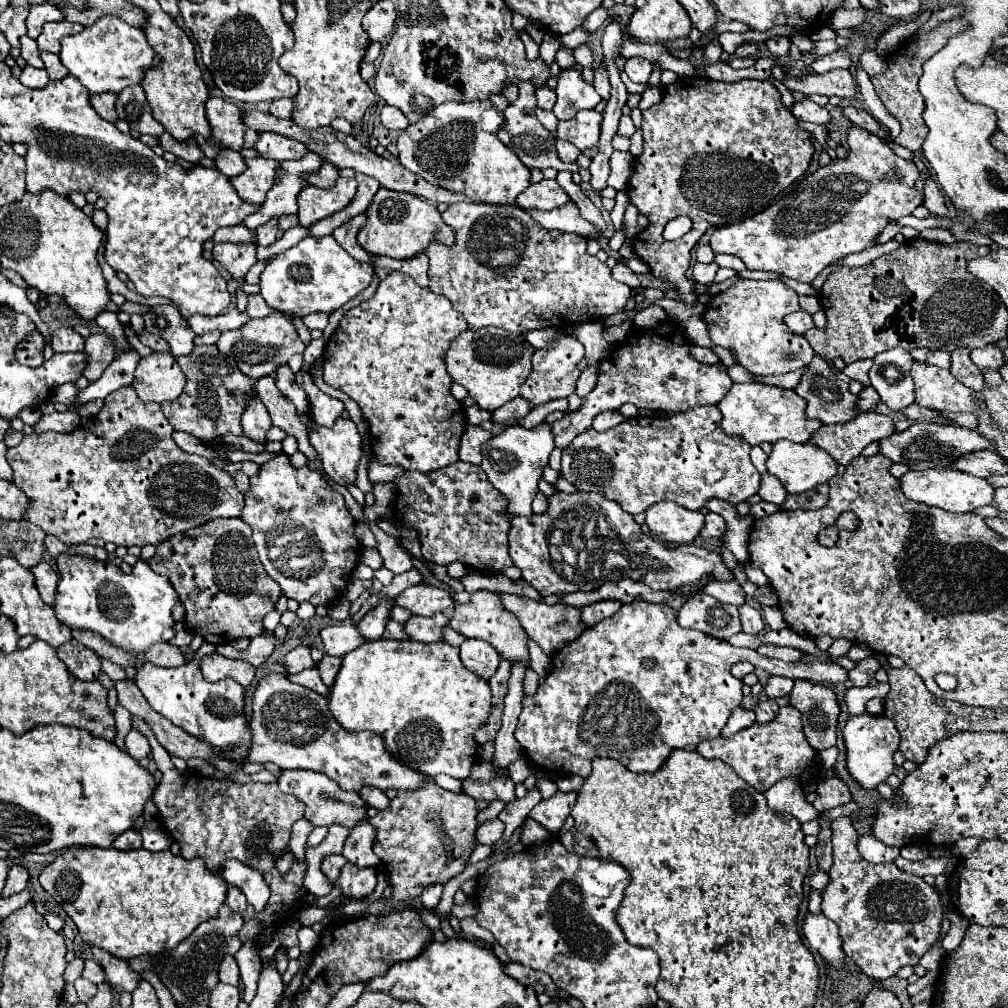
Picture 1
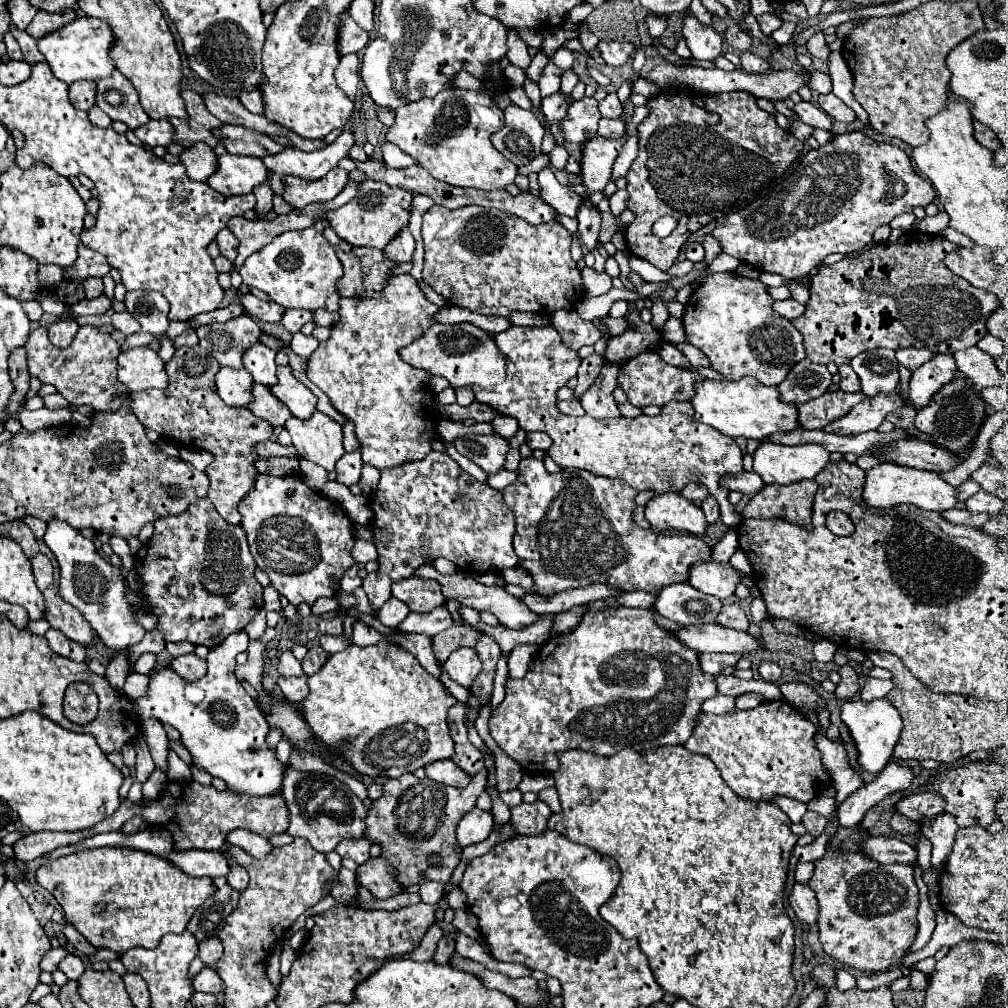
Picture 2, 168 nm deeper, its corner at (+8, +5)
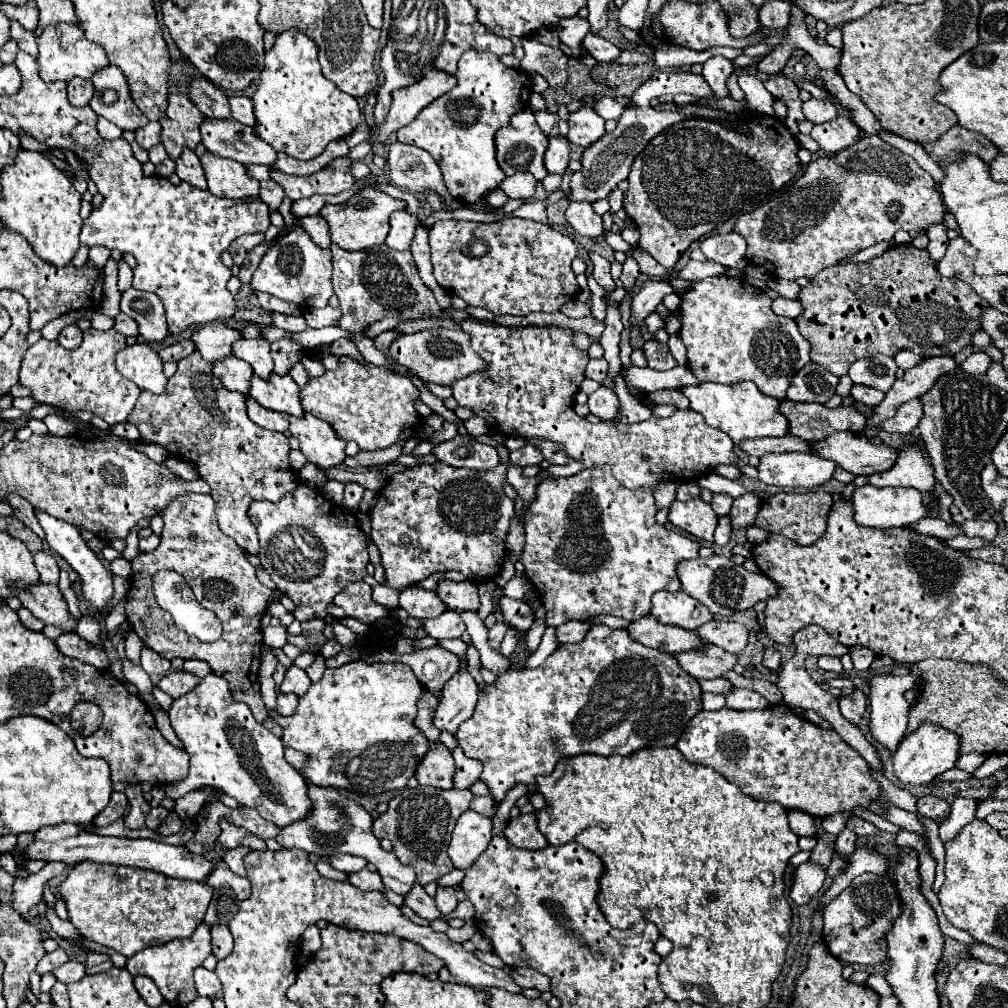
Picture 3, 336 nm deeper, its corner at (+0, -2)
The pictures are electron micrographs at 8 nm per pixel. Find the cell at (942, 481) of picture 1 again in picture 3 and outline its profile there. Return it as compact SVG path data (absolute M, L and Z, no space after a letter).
M861 486L853 492L853 508L855 522L871 528L895 528L895 526L911 526L923 518L933 518L939 512L937 502L925 504L923 494L915 492L915 488L877 488L877 486Z

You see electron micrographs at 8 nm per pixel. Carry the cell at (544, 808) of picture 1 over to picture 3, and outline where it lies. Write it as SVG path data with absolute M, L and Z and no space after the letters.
M535 812L531 814L521 814L519 818L513 818L511 822L507 822L505 832L507 840L517 846L517 848L527 848L527 850L541 850L547 846L545 836L539 832L537 828L537 820L535 820Z

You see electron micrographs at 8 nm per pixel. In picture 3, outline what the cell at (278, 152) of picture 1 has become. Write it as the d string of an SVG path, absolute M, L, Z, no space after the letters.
M207 118L201 124L203 146L221 158L229 158L241 164L265 164L271 166L277 160L277 152L259 136L251 126L239 124L237 120L215 120Z

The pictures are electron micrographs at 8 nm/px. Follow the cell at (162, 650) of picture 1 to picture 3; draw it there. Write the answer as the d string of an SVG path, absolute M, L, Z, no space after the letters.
M39 582L33 584L33 588L29 588L27 592L15 592L15 596L27 610L33 612L33 616L43 620L45 624L59 626L63 632L77 630L77 618L71 616L59 586Z

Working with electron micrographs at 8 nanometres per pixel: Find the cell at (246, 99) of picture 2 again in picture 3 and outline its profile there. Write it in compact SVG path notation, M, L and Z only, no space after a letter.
M231 96L229 98L231 104L231 114L237 122L245 124L245 126L255 126L255 112L253 112L253 102L251 98L245 96Z

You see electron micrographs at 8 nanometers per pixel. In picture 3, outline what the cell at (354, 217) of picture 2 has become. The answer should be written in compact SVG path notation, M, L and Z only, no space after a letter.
M365 188L361 192L357 192L355 196L351 196L351 200L347 200L345 204L325 204L319 212L319 216L323 216L329 222L329 232L331 232L331 240L335 244L339 244L345 250L365 250L371 246L381 246L385 244L387 232L389 232L389 216L391 212L397 210L405 210L407 202L391 198L389 194L377 190L377 188Z

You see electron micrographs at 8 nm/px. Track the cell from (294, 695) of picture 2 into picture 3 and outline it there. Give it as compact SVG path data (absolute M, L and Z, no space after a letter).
M279 694L277 696L277 712L281 716L291 716L295 714L295 708L299 704L299 698L297 696L289 696L289 694Z

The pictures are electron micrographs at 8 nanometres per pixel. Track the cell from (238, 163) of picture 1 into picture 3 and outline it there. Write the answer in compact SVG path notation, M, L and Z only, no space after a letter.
M185 148L181 152L181 156L175 160L175 172L181 180L189 182L191 186L195 188L201 188L201 190L207 190L207 180L205 180L205 172L203 172L203 166L199 164L199 158L193 150Z

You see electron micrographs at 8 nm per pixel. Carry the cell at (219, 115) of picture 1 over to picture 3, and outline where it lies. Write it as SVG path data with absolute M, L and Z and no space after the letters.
M171 94L167 116L161 120L163 132L161 140L167 146L169 158L177 158L181 148L195 150L201 144L201 132L199 126L205 122L205 116L197 110L197 106L191 102L189 96Z

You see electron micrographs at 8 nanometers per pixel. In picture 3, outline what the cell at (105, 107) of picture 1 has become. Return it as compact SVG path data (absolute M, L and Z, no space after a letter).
M73 78L73 80L67 84L67 94L69 94L69 104L71 104L71 106L89 106L93 92L95 92L95 90L93 90L91 80Z

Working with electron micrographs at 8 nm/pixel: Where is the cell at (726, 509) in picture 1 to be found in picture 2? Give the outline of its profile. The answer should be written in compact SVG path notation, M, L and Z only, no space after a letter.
M689 483L681 489L681 495L689 501L703 501L707 497L707 487L703 483Z

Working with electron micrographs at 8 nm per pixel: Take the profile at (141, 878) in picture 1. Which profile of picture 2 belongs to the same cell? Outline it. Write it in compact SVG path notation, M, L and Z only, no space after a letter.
M123 847L87 849L67 857L59 857L49 865L37 869L37 883L55 895L65 911L67 921L91 941L97 949L107 947L117 955L123 955L131 947L157 947L163 935L183 933L197 907L215 893L215 885L209 877L189 877L173 867L163 857Z

